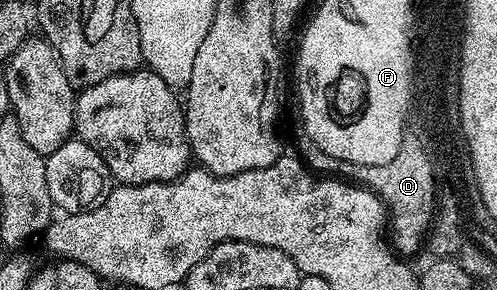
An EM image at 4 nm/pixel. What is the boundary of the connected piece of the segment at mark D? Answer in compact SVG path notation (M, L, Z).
M302 130L297 131L296 148L299 159L313 173L355 182L375 192L383 200L386 216L390 221L390 243L401 257L409 258L419 248L425 247L426 237L434 223L437 193L432 191L433 181L432 176L428 176L428 160L424 160L424 152L420 152L416 144L402 144L398 154L394 154L394 158L390 158L390 162L382 166L358 166L354 162L342 162L326 154L326 150L318 147Z

